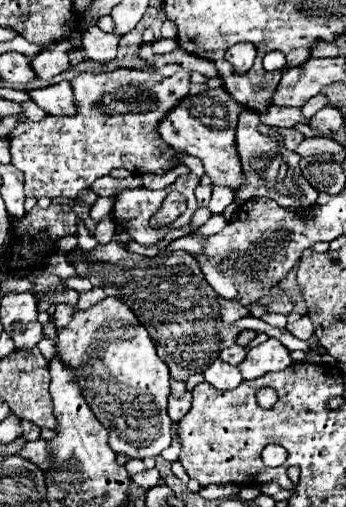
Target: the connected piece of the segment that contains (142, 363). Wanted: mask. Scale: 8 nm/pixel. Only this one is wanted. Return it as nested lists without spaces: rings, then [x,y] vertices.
[[[106,297],[88,311],[76,311],[70,325],[58,331],[56,349],[60,361],[74,371],[74,379],[88,407],[108,429],[108,445],[114,453],[146,459],[158,457],[170,447],[172,419],[166,413],[170,371],[158,357],[148,331],[128,305]]]

